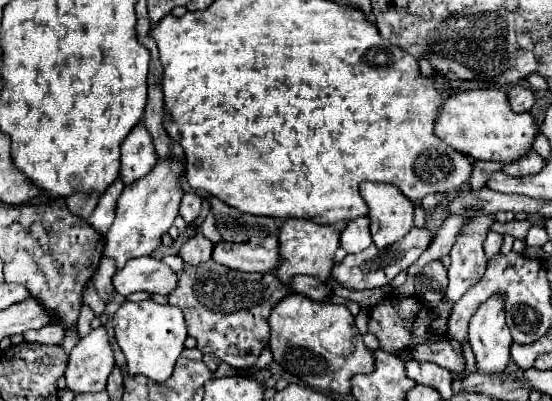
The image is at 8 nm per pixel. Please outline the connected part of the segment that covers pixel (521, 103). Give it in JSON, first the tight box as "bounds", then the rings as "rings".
{"bounds":[507,86,535,112],"rings":[[[513,86],[507,90],[507,98],[509,98],[509,104],[511,104],[511,110],[513,112],[529,112],[535,98],[533,98],[533,92],[527,88],[527,86]]]}

